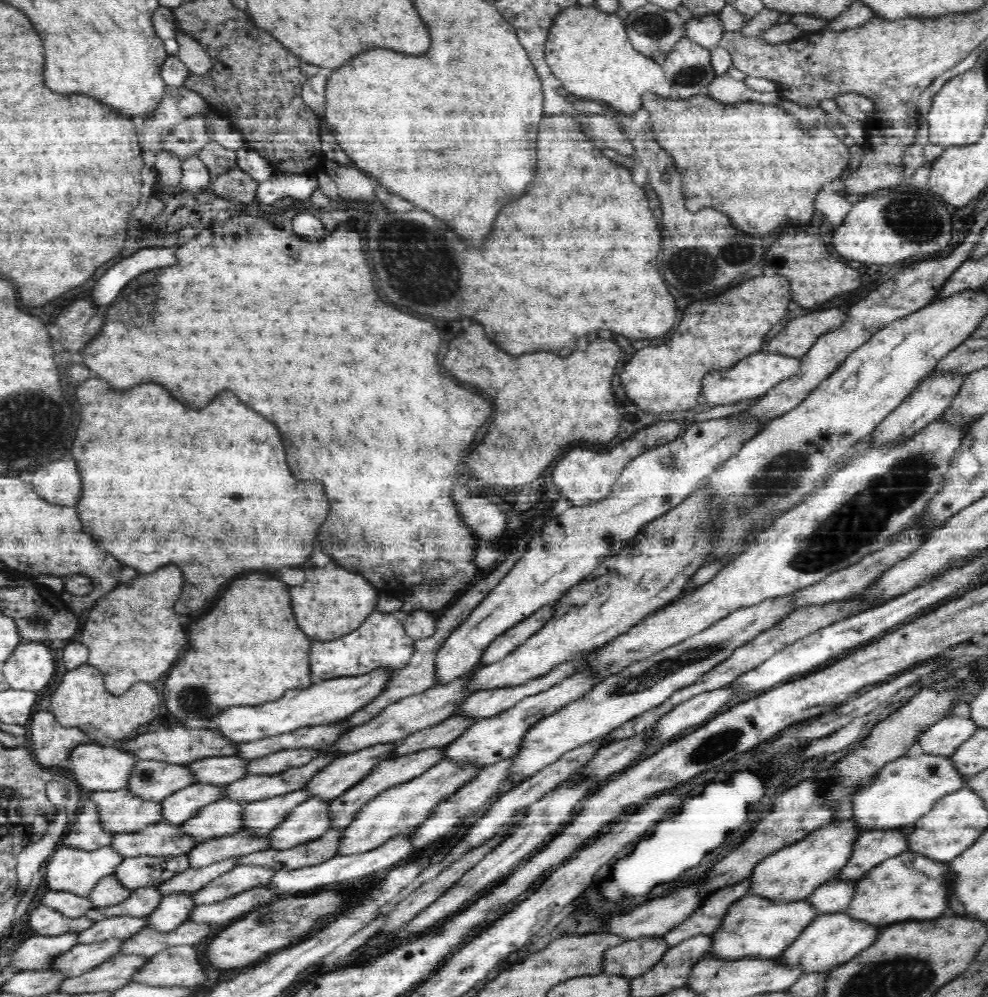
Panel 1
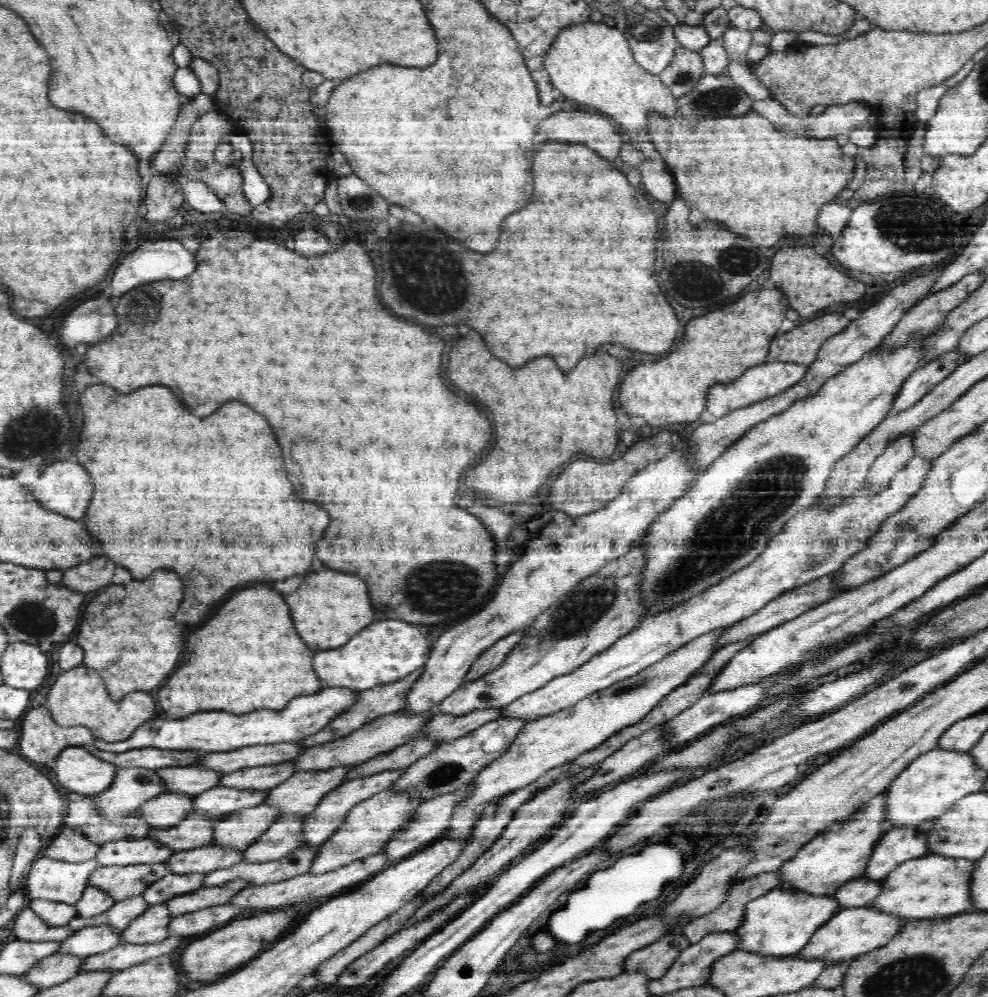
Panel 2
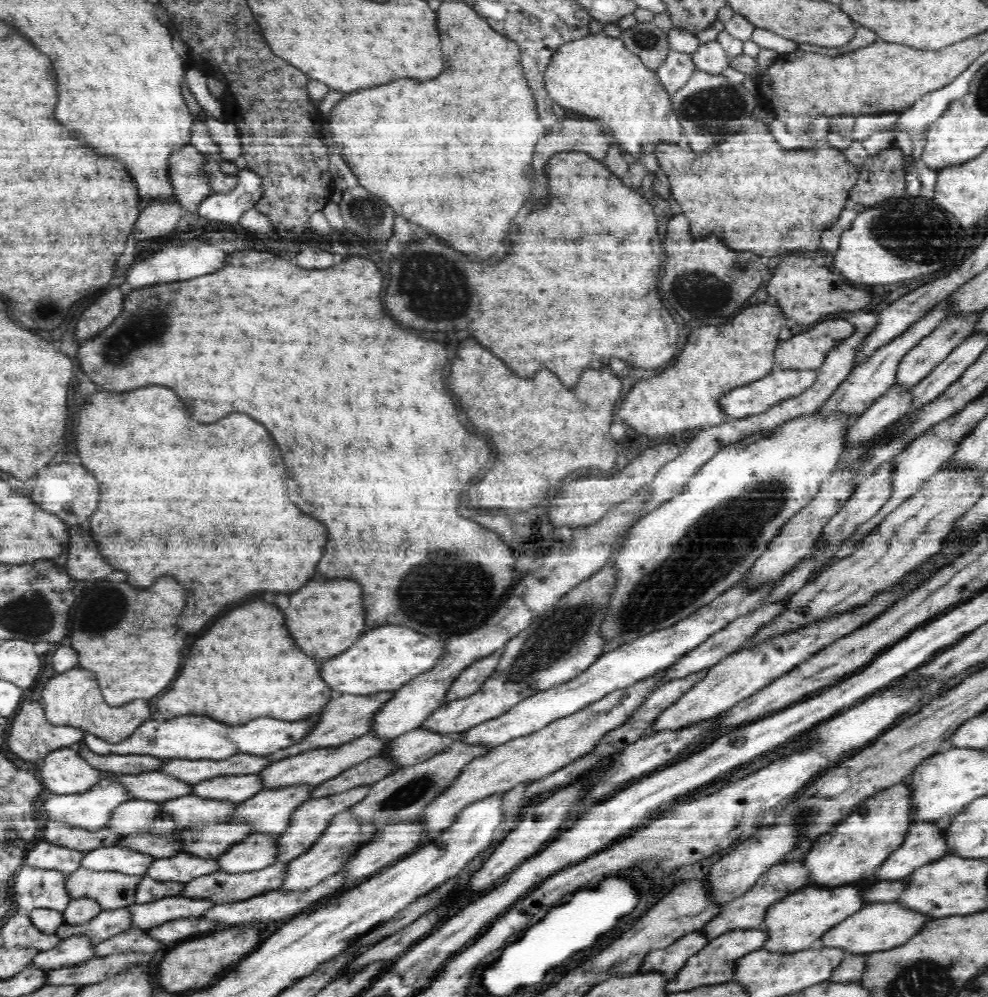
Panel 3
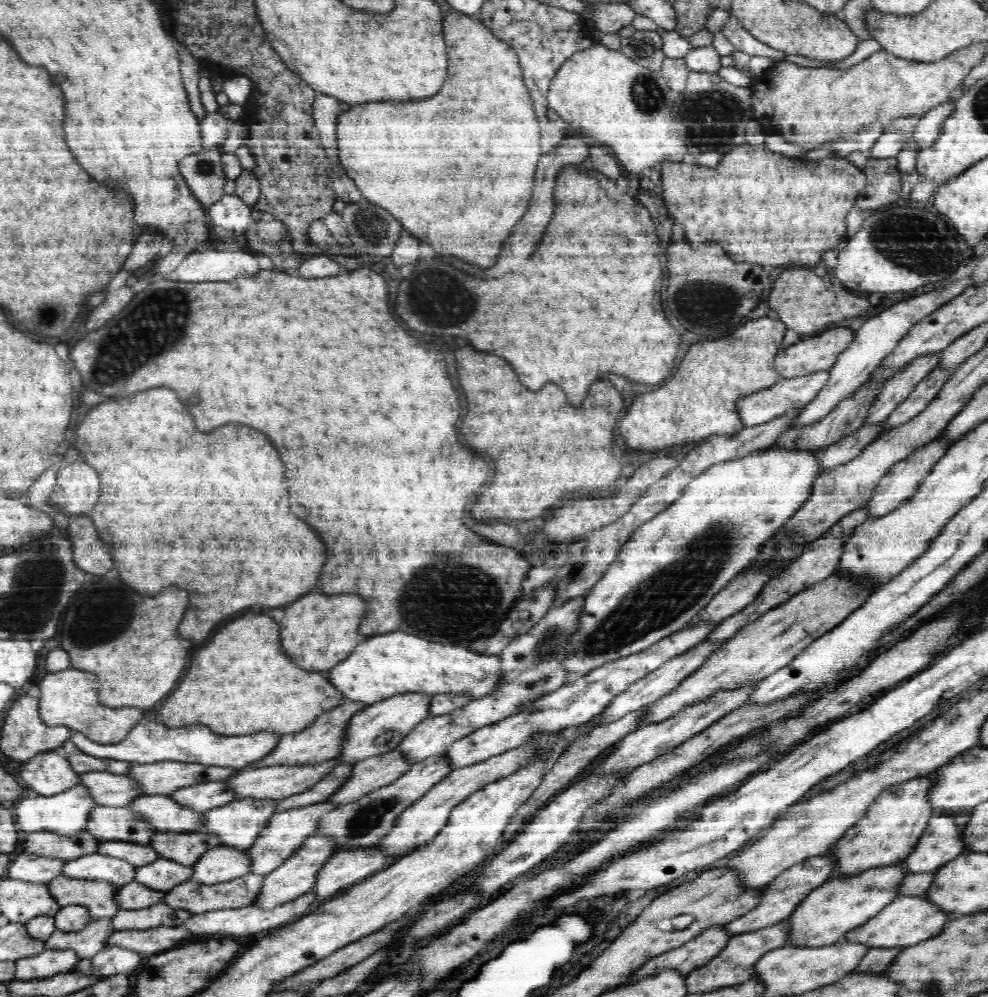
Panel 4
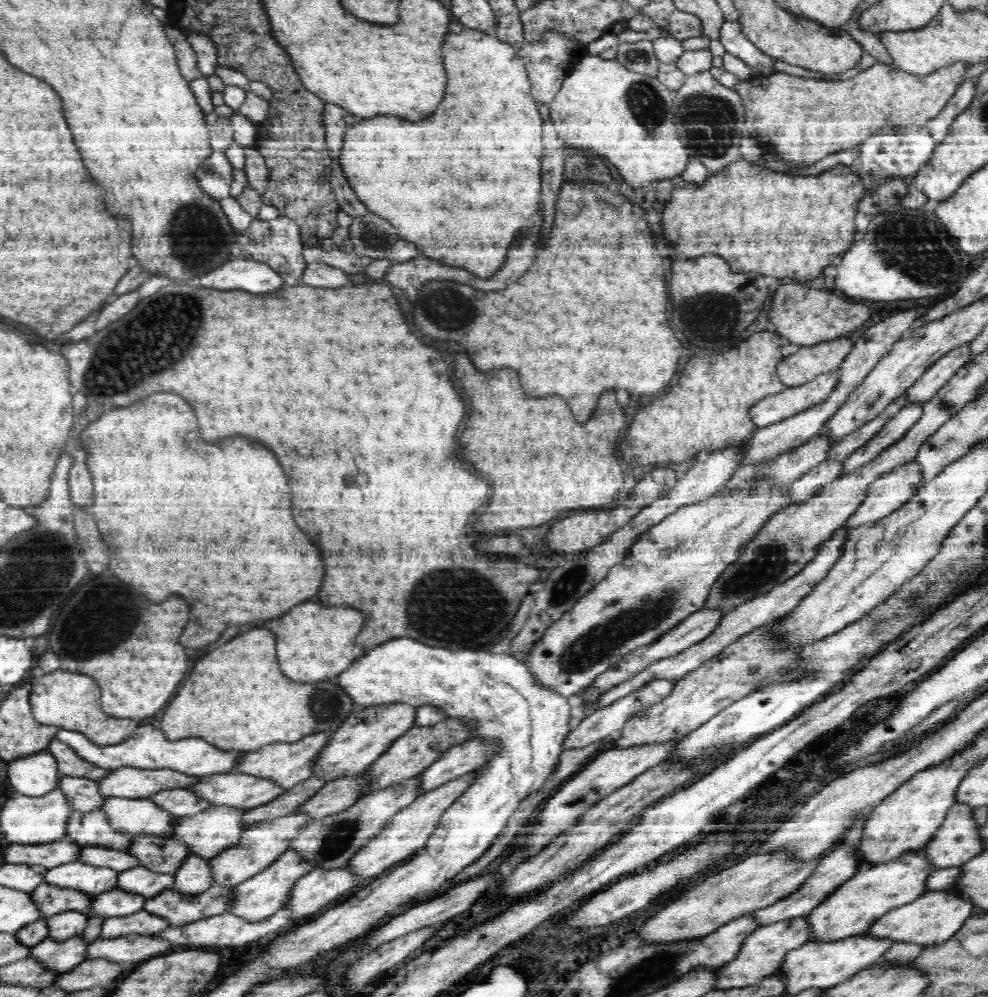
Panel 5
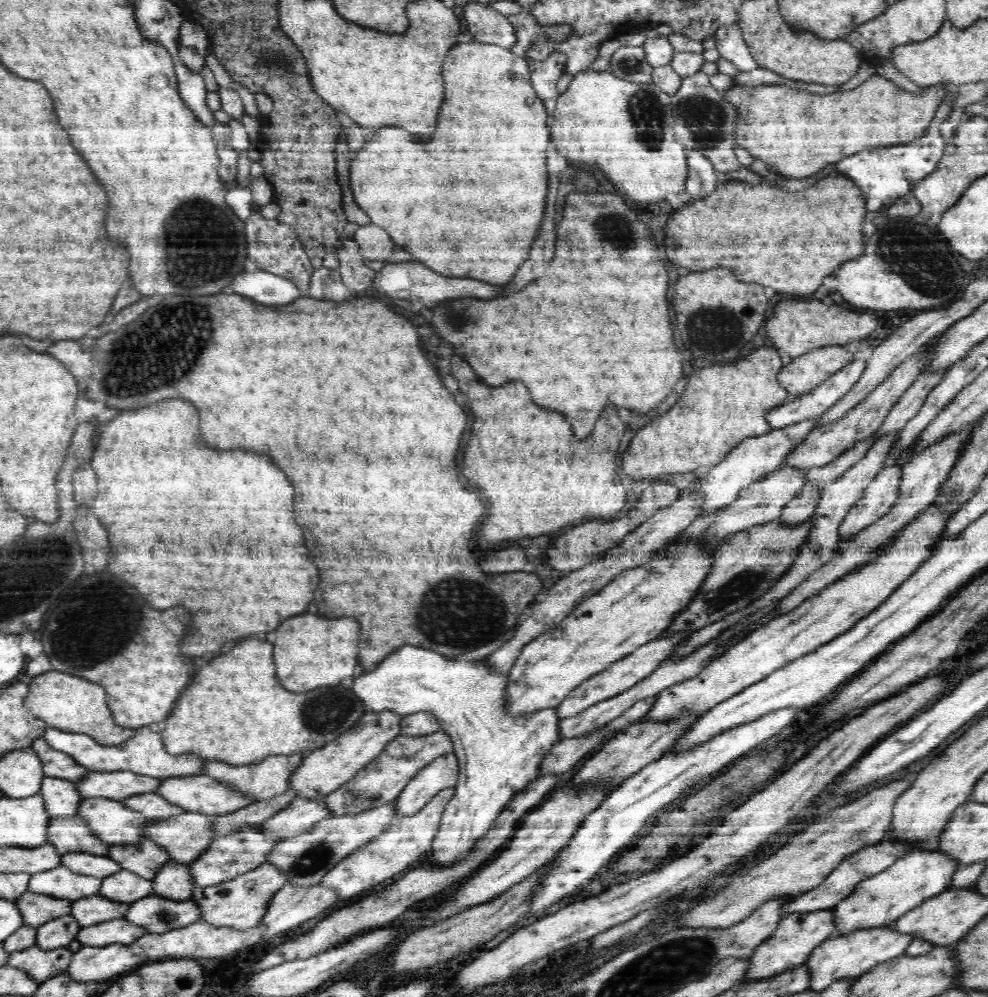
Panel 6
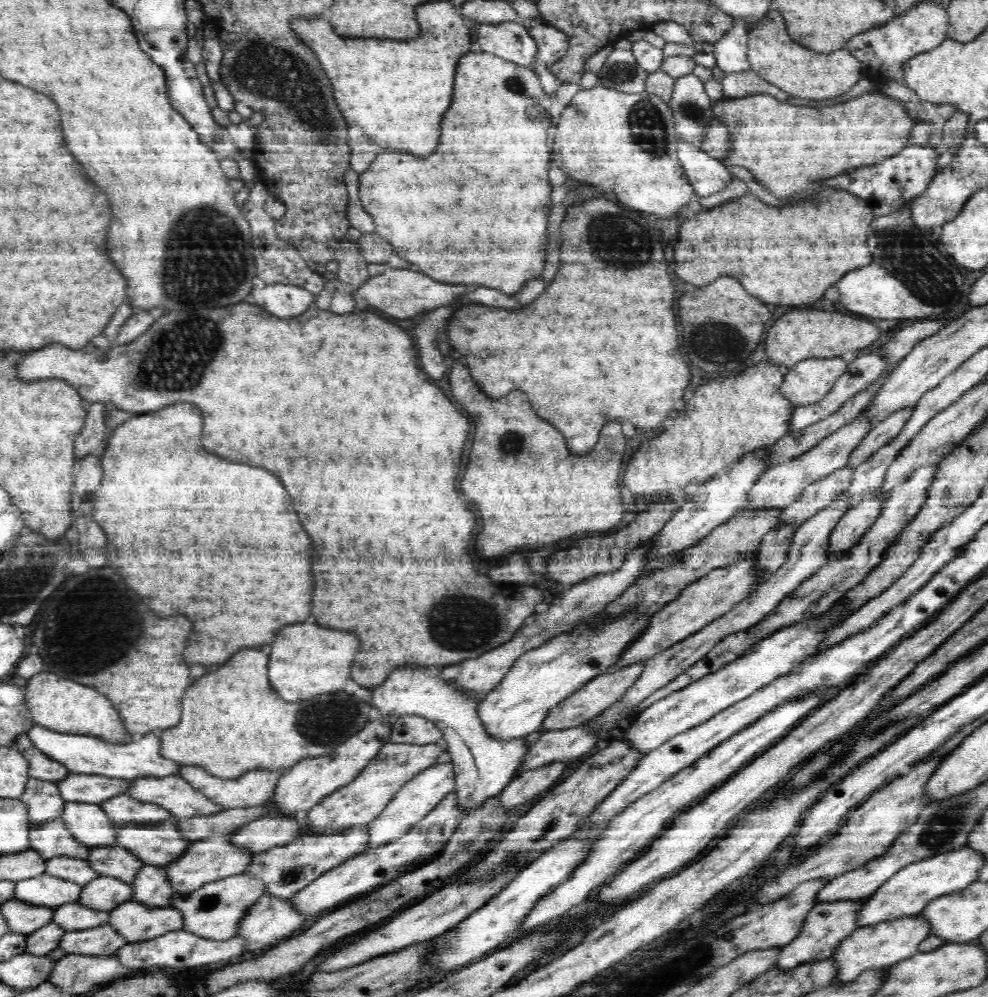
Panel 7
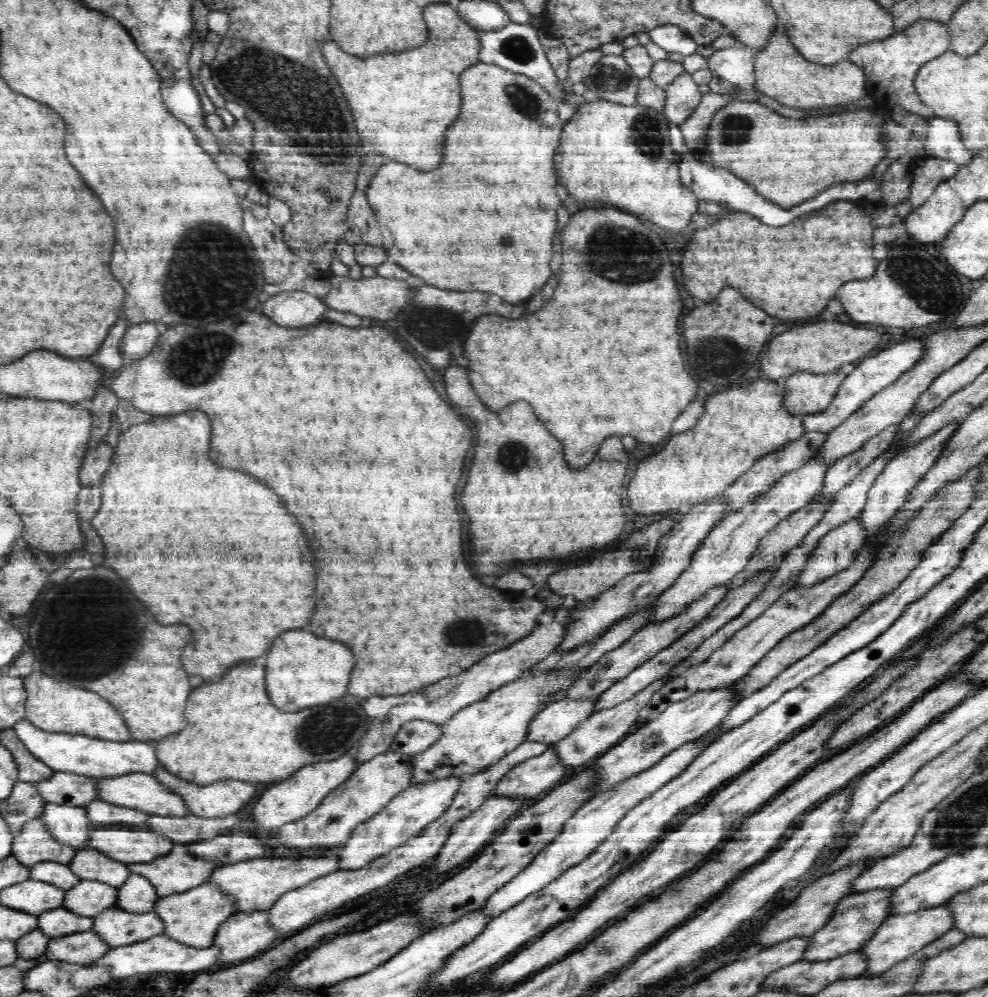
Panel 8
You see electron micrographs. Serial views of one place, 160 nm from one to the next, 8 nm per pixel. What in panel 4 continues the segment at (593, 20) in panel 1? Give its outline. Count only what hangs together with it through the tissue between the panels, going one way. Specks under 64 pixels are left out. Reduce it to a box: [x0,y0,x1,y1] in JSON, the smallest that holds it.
[547,44,688,174]

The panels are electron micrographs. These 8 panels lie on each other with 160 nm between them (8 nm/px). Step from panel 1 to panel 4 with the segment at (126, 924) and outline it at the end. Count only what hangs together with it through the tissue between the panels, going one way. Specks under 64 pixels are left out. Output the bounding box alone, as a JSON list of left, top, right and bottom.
[13,949,79,980]

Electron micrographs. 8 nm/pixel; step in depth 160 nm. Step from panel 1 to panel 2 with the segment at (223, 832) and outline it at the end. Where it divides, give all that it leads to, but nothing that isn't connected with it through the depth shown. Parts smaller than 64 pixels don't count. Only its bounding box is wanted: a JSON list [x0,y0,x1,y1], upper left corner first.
[146,810,216,852]

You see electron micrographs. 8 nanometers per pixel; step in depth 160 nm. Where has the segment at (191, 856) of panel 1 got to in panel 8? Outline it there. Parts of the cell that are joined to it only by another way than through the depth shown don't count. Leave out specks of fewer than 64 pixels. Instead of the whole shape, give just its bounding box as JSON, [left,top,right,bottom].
[62,880,118,917]

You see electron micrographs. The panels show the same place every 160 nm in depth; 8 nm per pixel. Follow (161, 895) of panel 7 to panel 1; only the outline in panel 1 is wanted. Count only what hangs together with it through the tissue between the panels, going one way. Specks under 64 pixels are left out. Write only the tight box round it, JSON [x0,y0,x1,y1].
[268,797,335,848]

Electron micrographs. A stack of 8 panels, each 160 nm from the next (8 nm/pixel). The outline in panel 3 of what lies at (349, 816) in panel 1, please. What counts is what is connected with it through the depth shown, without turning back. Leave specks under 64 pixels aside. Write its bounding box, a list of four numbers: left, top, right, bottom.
[276,784,373,862]

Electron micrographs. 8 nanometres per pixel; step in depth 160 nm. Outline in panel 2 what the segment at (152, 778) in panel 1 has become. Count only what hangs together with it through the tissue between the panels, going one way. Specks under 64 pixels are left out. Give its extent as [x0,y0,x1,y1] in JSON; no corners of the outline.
[94,768,166,818]

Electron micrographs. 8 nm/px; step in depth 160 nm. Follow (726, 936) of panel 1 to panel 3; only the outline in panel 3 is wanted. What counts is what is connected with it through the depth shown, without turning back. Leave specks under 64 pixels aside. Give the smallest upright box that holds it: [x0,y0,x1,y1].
[762,876,878,953]

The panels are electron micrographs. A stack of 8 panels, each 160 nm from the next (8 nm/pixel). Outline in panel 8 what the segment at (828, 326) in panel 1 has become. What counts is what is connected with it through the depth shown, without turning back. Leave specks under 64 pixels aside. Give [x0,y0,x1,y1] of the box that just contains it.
[783,369,846,418]

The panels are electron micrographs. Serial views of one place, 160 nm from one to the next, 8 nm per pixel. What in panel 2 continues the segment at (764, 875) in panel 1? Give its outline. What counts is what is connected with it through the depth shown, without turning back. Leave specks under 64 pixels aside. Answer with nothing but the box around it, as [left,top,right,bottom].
[778,793,888,895]

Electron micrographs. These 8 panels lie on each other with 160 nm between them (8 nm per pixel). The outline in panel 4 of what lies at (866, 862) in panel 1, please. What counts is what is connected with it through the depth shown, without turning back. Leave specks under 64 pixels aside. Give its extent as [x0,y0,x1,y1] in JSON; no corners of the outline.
[903,814,962,872]

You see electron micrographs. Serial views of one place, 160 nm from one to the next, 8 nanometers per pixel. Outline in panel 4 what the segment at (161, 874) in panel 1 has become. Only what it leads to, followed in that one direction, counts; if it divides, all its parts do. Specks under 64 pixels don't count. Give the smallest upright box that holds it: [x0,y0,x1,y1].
[49,875,120,920]

